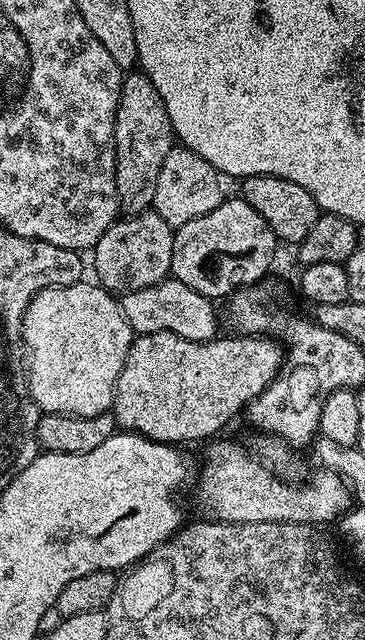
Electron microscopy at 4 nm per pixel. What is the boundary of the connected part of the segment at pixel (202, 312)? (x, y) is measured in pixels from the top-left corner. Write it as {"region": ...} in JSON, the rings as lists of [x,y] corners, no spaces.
{"region":[[[170,277],[147,289],[126,291],[120,296],[119,302],[121,312],[127,317],[137,335],[170,331],[196,343],[206,343],[208,339],[218,338],[214,300],[195,293],[195,289],[187,289],[187,285],[183,285],[183,281],[178,279]]]}

